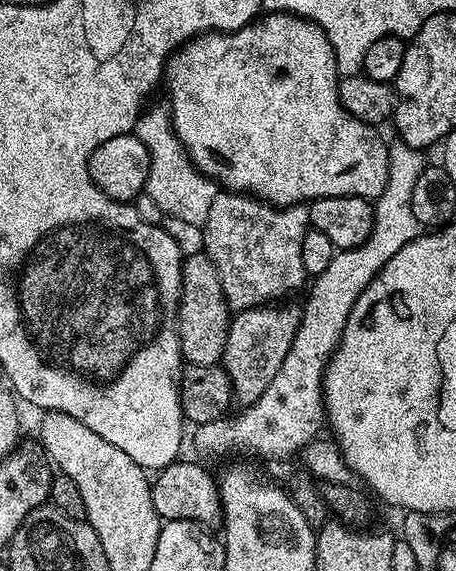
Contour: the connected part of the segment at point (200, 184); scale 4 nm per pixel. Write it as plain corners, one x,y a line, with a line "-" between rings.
168,105
151,106
142,109
135,127
137,139
143,144
143,148
147,148
149,157
144,197
149,197
162,210
162,215
204,227
207,212
211,212
211,200
215,200
219,187
194,168
193,161
181,147
181,141
173,130

